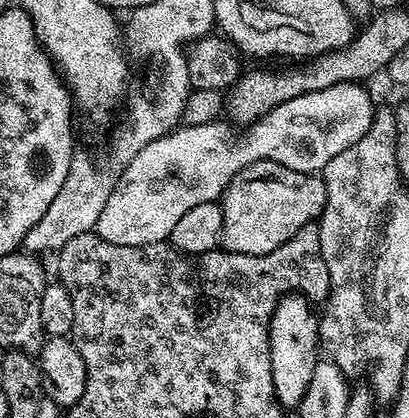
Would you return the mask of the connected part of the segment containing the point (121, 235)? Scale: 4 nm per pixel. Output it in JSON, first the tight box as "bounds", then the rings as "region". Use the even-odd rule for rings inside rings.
{"bounds":[95,82,376,246],"region":[[[348,82],[346,84],[335,84],[334,87],[324,88],[320,92],[310,92],[304,96],[295,97],[292,100],[288,100],[286,103],[280,104],[278,107],[272,109],[266,116],[262,116],[254,124],[247,126],[241,133],[242,137],[236,135],[231,140],[228,139],[228,129],[221,123],[211,122],[198,126],[183,126],[177,128],[175,131],[168,134],[167,137],[160,137],[158,140],[152,140],[142,149],[138,151],[134,159],[130,161],[128,165],[123,168],[123,173],[116,185],[109,192],[107,199],[107,205],[102,209],[102,214],[99,215],[98,223],[95,227],[95,233],[98,237],[108,243],[115,243],[118,246],[146,246],[157,245],[165,242],[170,236],[176,223],[179,219],[182,219],[186,215],[187,211],[193,210],[194,207],[200,206],[204,202],[217,202],[222,196],[225,190],[234,183],[235,179],[246,170],[250,169],[253,165],[260,161],[272,161],[278,162],[282,166],[290,167],[291,170],[298,171],[299,173],[311,173],[317,174],[323,172],[325,166],[328,165],[330,159],[342,151],[348,150],[350,146],[362,139],[363,135],[366,135],[366,131],[370,129],[376,118],[376,111],[374,111],[374,101],[371,95],[364,89],[363,84],[357,82]]]}

